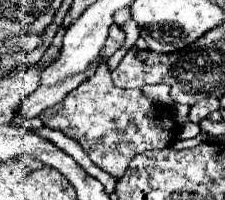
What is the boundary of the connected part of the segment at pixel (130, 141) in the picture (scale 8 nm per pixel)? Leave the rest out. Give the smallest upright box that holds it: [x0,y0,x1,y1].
[39,25,175,179]

